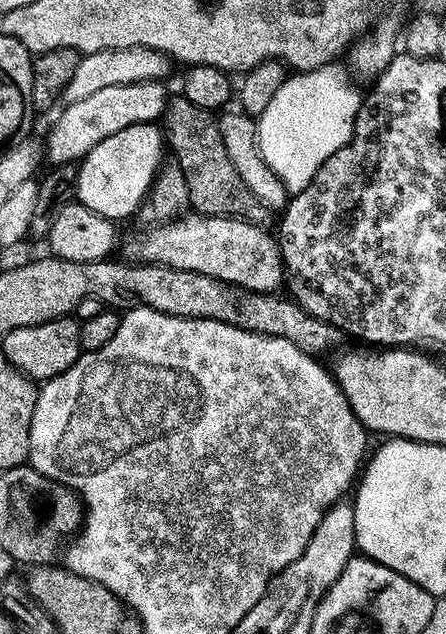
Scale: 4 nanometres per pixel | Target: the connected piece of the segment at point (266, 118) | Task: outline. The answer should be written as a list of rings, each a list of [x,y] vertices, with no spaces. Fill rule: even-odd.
[[[337,62],[325,63],[323,67],[286,77],[268,107],[256,119],[260,153],[272,173],[280,177],[287,192],[303,191],[320,165],[352,137],[354,119],[364,95],[350,84],[349,70],[338,66]]]

